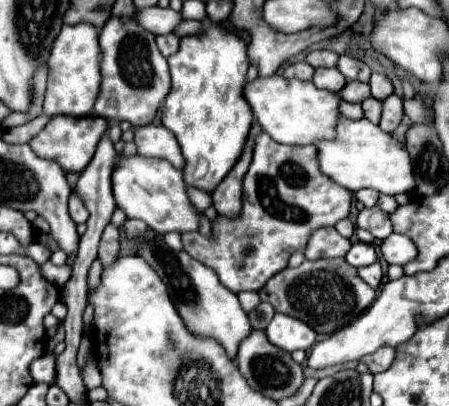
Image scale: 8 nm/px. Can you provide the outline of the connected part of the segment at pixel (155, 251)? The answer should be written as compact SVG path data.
M153 231L145 237L147 241L137 243L137 255L141 255L169 287L171 301L175 303L175 309L179 311L183 323L187 323L187 329L195 335L201 335L203 339L215 339L227 351L229 359L235 359L239 343L253 331L247 313L239 305L237 295L219 283L213 269L195 261L185 251L171 251L165 241L155 241L151 237L155 237Z

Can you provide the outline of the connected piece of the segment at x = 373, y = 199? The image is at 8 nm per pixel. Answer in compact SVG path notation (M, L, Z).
M359 189L357 193L355 193L355 199L357 201L361 201L365 207L375 207L377 205L377 201L379 201L379 191L375 191L375 189Z

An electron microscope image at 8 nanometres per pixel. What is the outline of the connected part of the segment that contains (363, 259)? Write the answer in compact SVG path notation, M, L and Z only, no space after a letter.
M355 243L355 245L349 249L349 253L345 255L345 259L347 259L349 265L353 265L353 267L359 269L359 267L367 267L367 265L375 263L375 261L377 261L377 253L375 253L373 245Z

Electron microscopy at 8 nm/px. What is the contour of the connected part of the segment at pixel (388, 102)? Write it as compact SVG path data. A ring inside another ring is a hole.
M389 95L383 101L383 117L381 117L379 127L391 133L401 123L401 119L403 119L403 99L397 95Z

